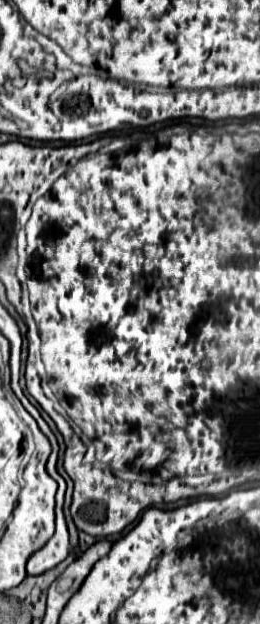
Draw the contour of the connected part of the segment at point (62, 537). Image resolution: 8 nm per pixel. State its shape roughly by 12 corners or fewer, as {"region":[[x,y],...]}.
{"region":[[57,515],[53,539],[27,561],[27,575],[41,575],[69,555],[69,533]]}

